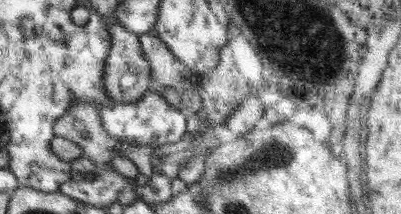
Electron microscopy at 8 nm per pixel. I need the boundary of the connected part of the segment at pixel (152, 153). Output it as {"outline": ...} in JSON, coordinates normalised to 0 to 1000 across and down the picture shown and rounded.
{"outline":[[[190,472],[187,500],[167,514],[155,547],[135,565],[132,603],[137,636],[125,678],[127,696],[152,743],[180,748],[202,729],[227,738],[244,804],[277,785],[274,766],[282,743],[307,729],[342,780],[342,808],[352,808],[362,827],[384,818],[377,738],[382,734],[382,762],[397,752],[409,720],[399,687],[387,692],[347,673],[327,678],[314,659],[302,664],[299,678],[299,659],[259,612],[254,584],[252,533],[247,533],[247,514],[232,486],[217,472]]]}

